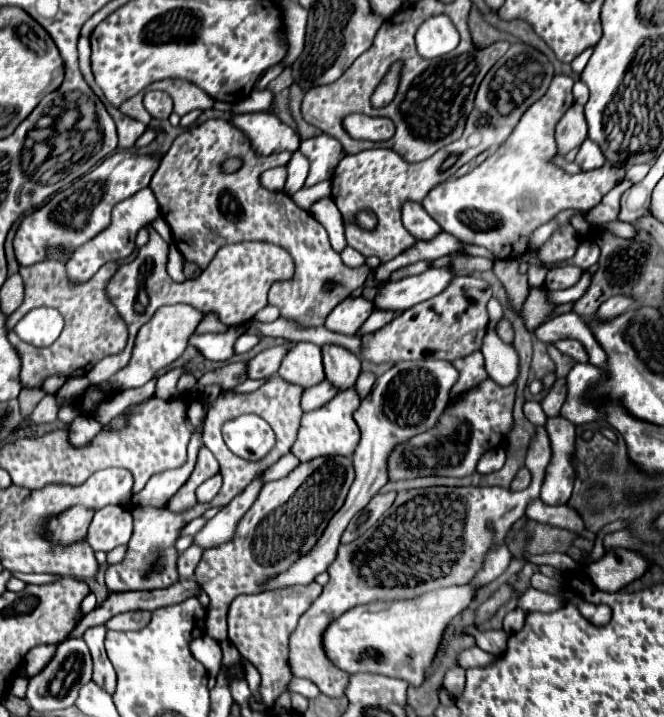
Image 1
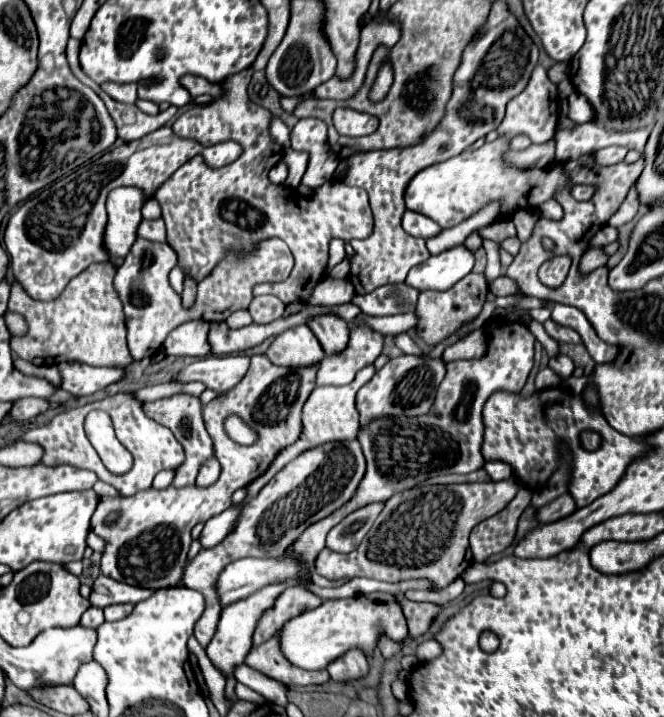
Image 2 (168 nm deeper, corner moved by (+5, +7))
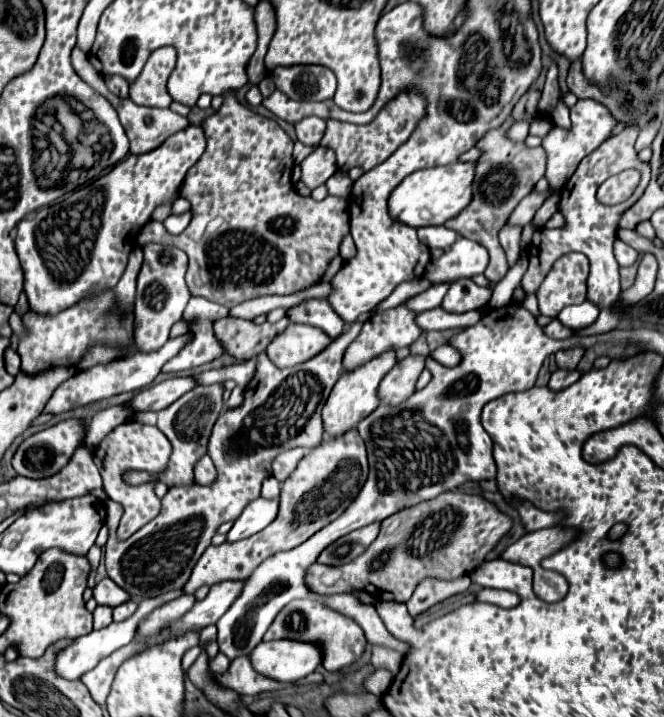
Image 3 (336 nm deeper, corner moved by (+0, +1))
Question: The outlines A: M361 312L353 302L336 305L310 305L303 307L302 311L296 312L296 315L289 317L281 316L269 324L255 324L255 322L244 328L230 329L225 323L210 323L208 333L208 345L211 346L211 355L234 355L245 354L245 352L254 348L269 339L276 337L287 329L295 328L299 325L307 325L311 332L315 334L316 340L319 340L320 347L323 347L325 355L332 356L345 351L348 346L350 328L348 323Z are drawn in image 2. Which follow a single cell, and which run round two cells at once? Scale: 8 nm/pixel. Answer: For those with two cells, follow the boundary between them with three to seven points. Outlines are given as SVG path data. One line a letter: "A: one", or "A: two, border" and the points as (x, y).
A: two, border (347, 323), (337, 315), (323, 314), (315, 315), (307, 324)

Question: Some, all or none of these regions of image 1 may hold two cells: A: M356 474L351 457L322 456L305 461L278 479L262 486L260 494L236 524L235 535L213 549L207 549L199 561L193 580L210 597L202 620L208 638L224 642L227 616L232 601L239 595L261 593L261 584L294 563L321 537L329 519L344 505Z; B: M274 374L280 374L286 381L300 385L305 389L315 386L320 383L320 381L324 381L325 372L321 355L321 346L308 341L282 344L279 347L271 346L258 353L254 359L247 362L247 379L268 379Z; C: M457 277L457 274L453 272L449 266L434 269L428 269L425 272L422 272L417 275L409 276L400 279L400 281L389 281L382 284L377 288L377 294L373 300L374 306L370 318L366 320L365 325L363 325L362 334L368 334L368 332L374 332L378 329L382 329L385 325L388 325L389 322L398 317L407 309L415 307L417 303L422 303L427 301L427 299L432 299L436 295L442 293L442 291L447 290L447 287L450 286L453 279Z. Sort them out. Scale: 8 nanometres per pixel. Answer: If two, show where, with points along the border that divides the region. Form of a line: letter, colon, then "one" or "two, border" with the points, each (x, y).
A: one
B: two, border (291, 344), (281, 359), (277, 373)
C: two, border (374, 305), (383, 309), (390, 308), (403, 311)

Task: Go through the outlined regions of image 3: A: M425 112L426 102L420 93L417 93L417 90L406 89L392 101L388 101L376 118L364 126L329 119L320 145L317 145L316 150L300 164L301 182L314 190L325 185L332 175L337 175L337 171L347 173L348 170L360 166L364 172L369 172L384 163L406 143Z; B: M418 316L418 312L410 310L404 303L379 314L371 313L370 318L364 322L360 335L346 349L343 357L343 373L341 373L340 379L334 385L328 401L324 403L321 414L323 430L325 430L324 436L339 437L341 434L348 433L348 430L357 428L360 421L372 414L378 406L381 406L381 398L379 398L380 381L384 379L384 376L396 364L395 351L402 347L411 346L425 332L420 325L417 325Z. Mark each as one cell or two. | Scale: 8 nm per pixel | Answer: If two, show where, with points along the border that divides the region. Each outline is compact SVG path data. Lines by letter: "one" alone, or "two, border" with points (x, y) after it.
A: two, border (320, 145), (332, 151), (339, 170)
B: two, border (394, 351), (388, 349), (352, 369), (345, 369), (343, 371)

